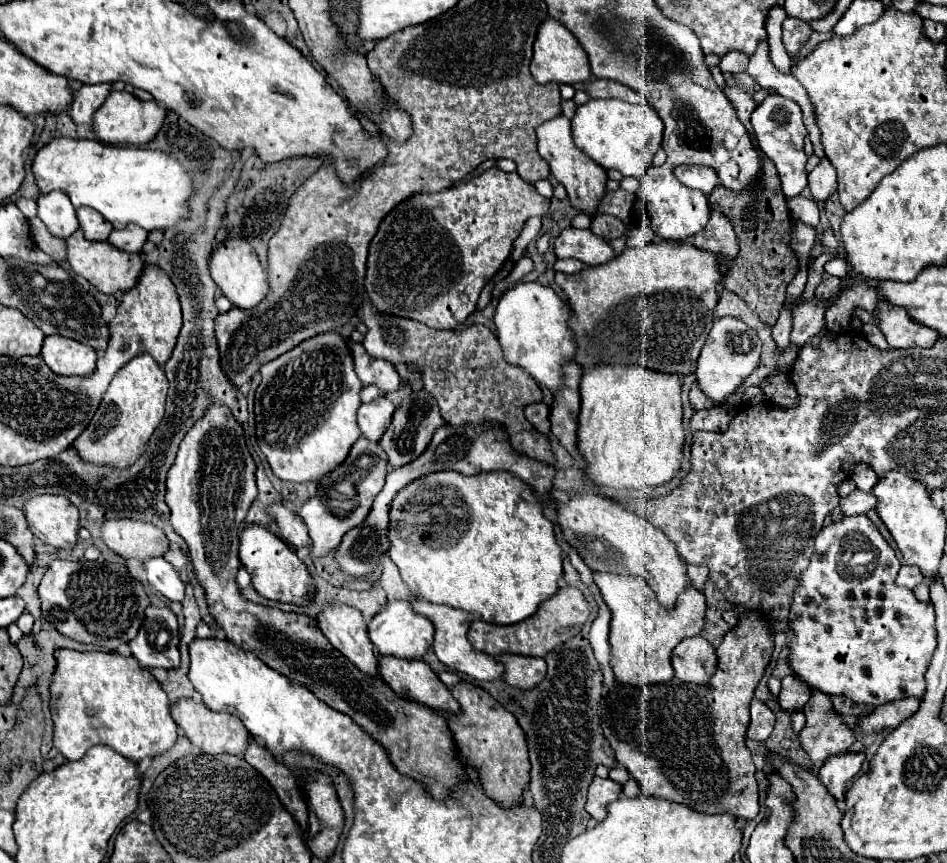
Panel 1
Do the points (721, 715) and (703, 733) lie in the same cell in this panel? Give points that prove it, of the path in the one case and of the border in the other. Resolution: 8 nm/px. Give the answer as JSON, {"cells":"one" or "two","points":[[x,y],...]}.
{"cells":"one","points":[[704,728]]}

